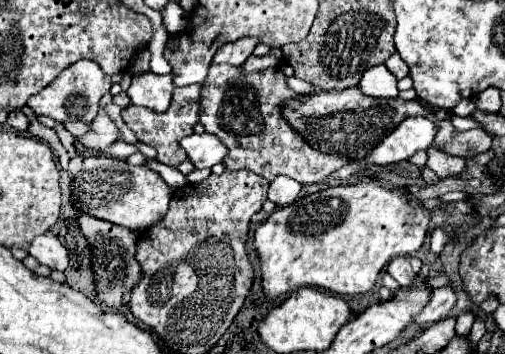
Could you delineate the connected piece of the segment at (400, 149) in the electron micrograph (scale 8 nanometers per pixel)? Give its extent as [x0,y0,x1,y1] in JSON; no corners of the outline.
[322,117,438,184]

